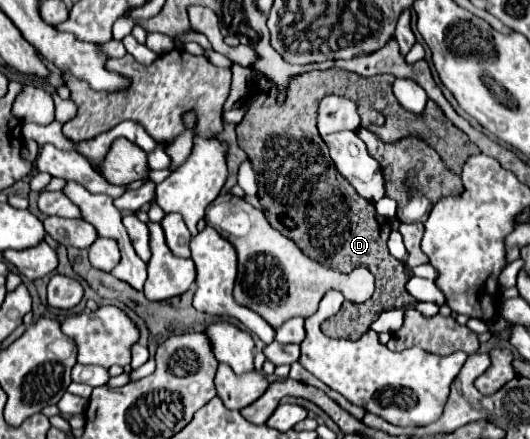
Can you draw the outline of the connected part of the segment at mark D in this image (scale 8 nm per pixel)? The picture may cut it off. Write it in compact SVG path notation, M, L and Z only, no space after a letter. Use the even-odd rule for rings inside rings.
M338 67L326 71L308 71L290 79L286 89L286 101L278 103L276 93L268 91L276 89L276 85L268 83L268 79L262 77L260 85L252 85L246 101L244 119L236 125L238 145L248 155L256 171L258 199L272 227L296 241L296 245L308 257L324 263L330 269L350 273L356 267L366 267L376 277L376 291L366 303L352 303L352 307L342 307L338 313L338 323L330 323L330 319L322 323L322 331L334 339L360 339L382 311L414 303L414 297L404 287L410 279L406 267L388 253L386 241L392 231L388 221L378 223L374 205L354 193L354 187L342 175L334 173L336 177L330 179L330 169L334 169L332 159L316 129L316 111L322 97L330 95L332 89L334 95L350 95L350 99L358 103L358 113L362 117L360 127L374 131L374 135L378 135L386 143L394 143L408 135L424 139L430 147L438 151L446 167L454 173L462 171L466 157L480 153L480 149L466 137L466 133L462 133L446 119L446 115L438 105L434 105L434 101L428 101L428 107L422 115L402 109L402 105L398 105L392 93L392 81L394 75L360 77ZM374 113L380 113L384 121L372 123ZM334 199L340 201L336 205L330 205ZM280 217L294 219L296 229L288 229L280 221Z

